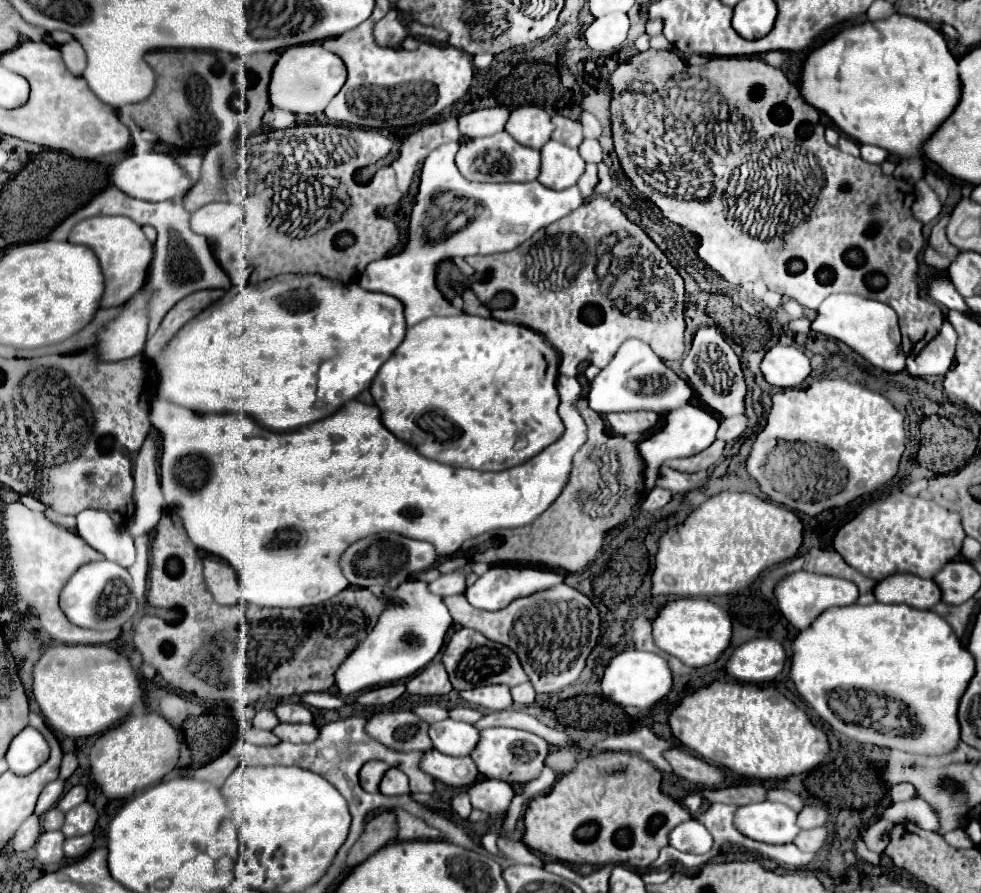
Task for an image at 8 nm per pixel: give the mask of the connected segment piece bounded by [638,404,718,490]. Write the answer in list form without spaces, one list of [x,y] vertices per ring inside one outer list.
[[[686,404],[684,408],[678,408],[676,412],[668,414],[666,416],[666,424],[664,424],[662,430],[658,430],[652,436],[648,436],[646,440],[638,442],[638,452],[640,452],[640,456],[646,462],[646,472],[644,472],[646,490],[654,488],[652,482],[658,476],[658,468],[666,460],[672,460],[672,458],[688,458],[688,456],[694,456],[694,454],[706,450],[716,440],[716,432],[718,432],[718,420],[712,414],[708,414],[706,410],[698,408],[698,406]]]

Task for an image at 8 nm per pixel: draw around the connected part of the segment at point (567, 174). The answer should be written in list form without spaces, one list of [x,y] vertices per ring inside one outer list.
[[[550,140],[542,148],[542,172],[538,182],[552,190],[566,190],[578,184],[578,178],[584,174],[584,166],[586,164],[578,150]]]

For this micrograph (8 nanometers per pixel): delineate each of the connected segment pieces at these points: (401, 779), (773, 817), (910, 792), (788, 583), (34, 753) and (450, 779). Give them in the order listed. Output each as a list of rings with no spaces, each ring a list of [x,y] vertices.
[[[390,768],[382,782],[380,782],[380,792],[386,796],[402,796],[402,794],[410,794],[410,786],[408,786],[408,776],[398,770],[398,768]]]
[[[758,802],[740,806],[734,818],[736,828],[758,842],[766,844],[792,844],[800,834],[796,824],[798,812],[780,802]]]
[[[896,784],[896,786],[890,788],[890,798],[894,802],[910,800],[910,798],[916,798],[916,796],[918,796],[918,790],[912,784]]]
[[[794,572],[792,576],[786,576],[774,590],[778,608],[784,614],[784,618],[798,630],[806,630],[812,626],[812,622],[828,608],[832,606],[850,606],[856,604],[858,600],[858,588],[856,584],[834,578],[834,576],[820,576],[820,574],[810,574],[810,572]]]
[[[28,726],[18,736],[14,736],[6,752],[6,762],[14,774],[24,776],[40,768],[48,760],[48,756],[50,756],[48,742],[36,728]]]
[[[430,750],[428,754],[424,754],[420,766],[436,780],[454,788],[468,788],[478,780],[478,768],[470,756],[454,758],[438,750]]]

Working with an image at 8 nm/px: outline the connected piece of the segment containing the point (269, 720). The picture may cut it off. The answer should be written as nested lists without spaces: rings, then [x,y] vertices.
[[[260,710],[260,712],[254,716],[252,724],[254,724],[256,728],[262,728],[262,730],[274,730],[274,728],[280,724],[280,720],[276,718],[276,714],[274,714],[272,710]]]

